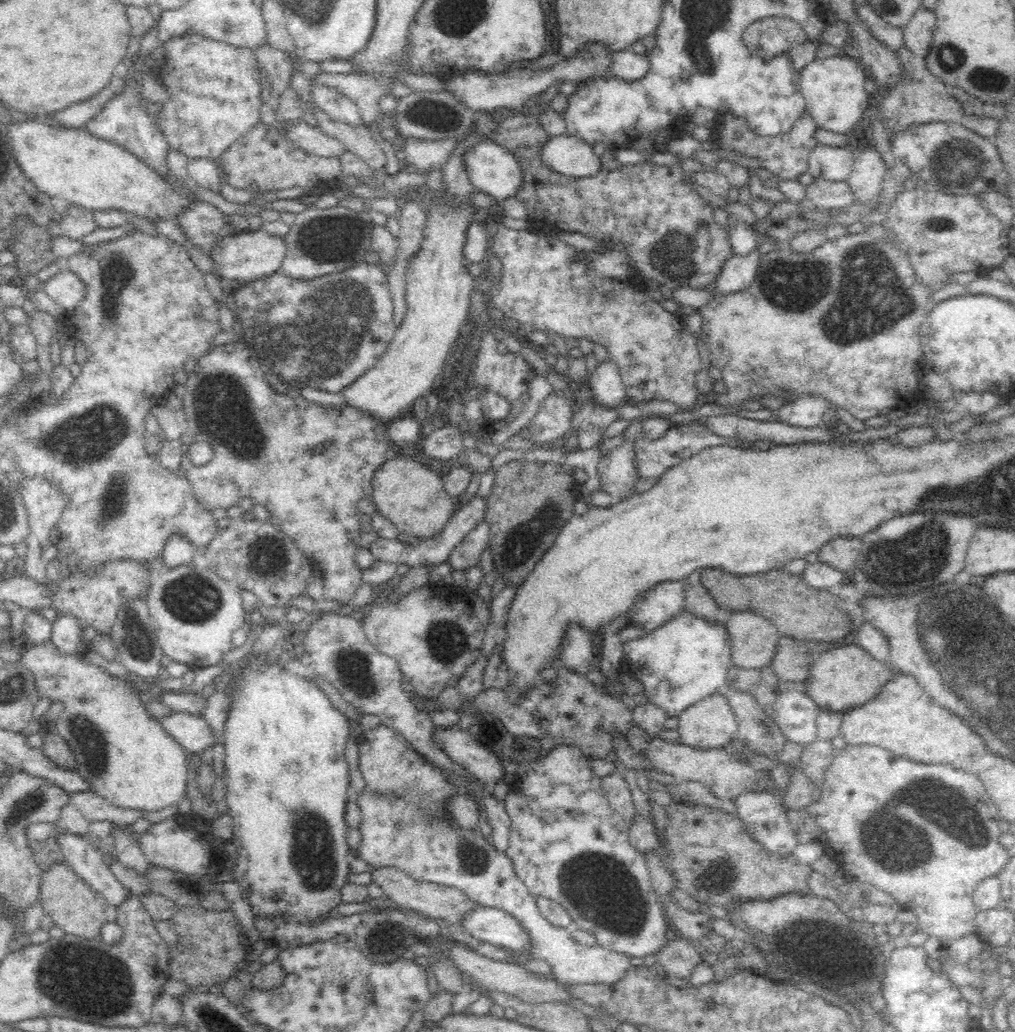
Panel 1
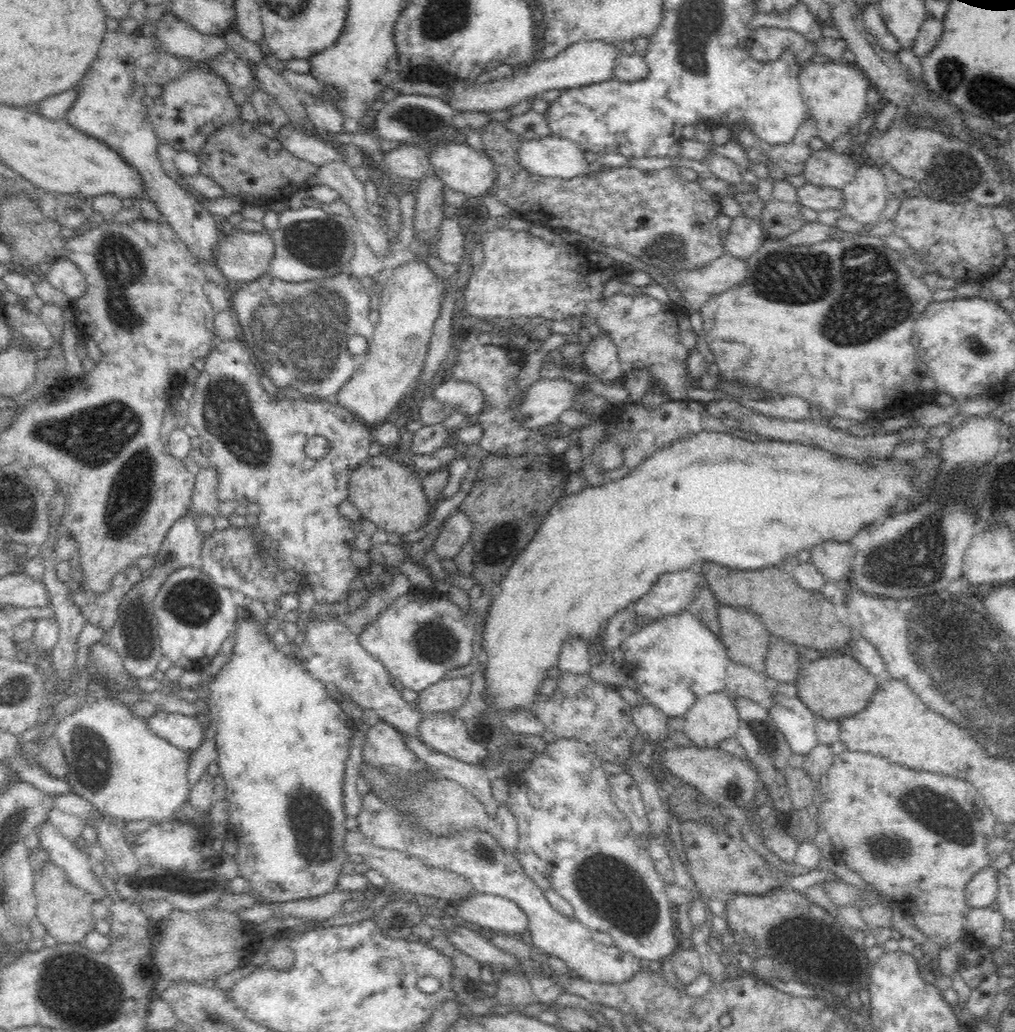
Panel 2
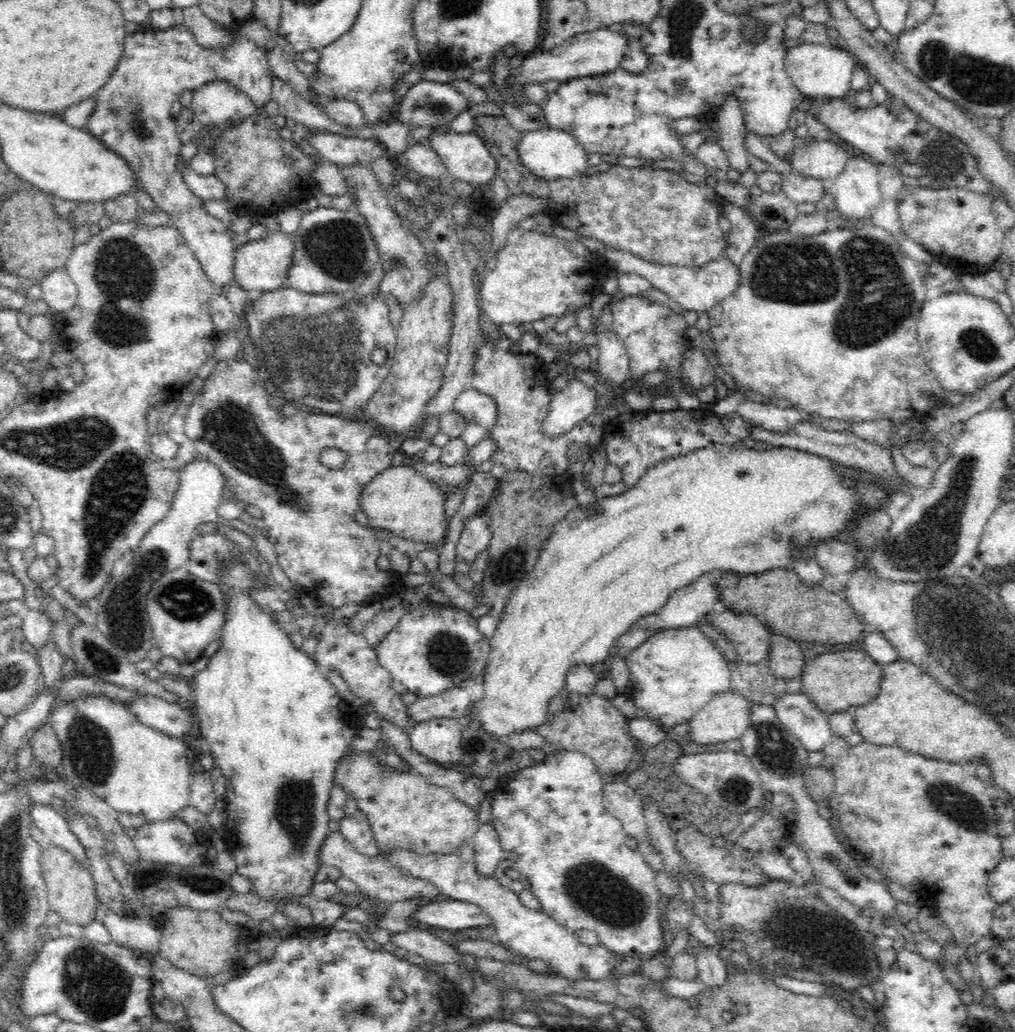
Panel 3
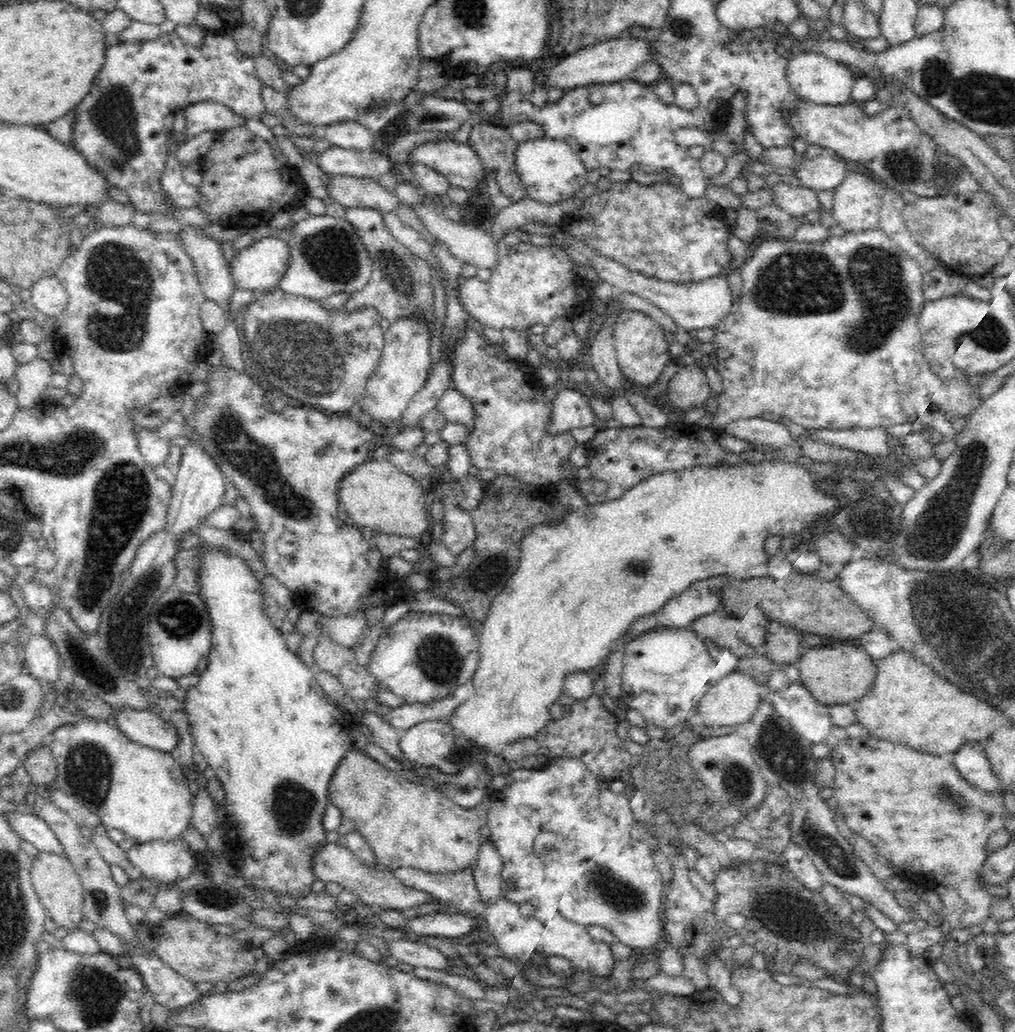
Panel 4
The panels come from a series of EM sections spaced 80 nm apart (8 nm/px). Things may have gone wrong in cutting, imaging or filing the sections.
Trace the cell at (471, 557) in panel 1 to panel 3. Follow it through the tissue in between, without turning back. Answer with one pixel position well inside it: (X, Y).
(475, 536)

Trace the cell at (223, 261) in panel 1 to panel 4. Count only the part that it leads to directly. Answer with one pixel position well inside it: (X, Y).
(259, 268)

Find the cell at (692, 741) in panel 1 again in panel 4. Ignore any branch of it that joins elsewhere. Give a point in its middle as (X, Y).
(733, 701)

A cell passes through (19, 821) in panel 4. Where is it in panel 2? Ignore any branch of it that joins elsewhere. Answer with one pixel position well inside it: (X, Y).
(79, 867)

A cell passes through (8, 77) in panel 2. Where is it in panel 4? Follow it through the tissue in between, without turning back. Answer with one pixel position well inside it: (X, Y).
(24, 63)

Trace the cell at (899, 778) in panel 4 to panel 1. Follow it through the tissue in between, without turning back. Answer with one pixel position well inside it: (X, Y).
(928, 834)

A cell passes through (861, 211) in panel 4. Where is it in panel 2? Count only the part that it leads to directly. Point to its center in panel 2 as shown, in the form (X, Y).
(866, 199)

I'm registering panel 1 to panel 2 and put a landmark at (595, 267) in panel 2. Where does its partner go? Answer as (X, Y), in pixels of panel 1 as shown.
(603, 277)

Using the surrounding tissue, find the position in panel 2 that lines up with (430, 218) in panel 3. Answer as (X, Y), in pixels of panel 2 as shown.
(411, 221)

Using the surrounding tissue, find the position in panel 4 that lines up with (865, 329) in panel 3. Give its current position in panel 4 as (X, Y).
(865, 336)

